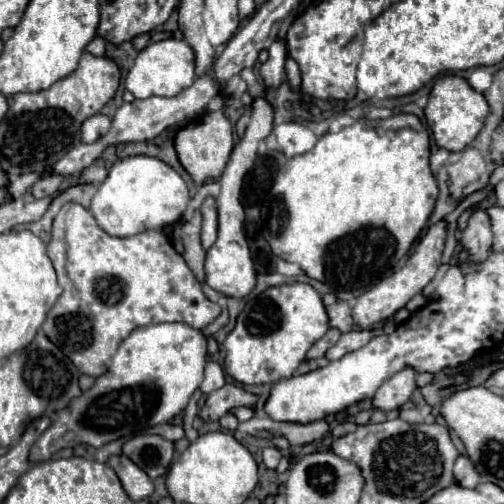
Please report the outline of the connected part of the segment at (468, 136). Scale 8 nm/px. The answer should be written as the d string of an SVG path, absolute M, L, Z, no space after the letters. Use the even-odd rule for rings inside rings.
M445 75L435 81L429 93L429 103L425 107L425 119L433 131L433 139L437 147L457 153L457 151L463 151L467 145L471 145L471 141L477 137L487 117L487 111L489 111L489 105L485 97L477 93L475 89L471 89L463 77Z

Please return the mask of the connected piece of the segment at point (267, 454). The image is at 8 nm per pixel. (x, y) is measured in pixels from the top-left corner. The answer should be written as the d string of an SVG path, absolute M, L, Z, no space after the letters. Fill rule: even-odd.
M269 447L263 451L263 463L269 467L269 469L275 469L277 463L281 459L281 451L277 447Z

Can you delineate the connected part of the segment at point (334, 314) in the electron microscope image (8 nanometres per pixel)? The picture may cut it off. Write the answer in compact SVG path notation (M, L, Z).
M335 301L335 303L327 305L327 315L329 315L329 325L339 329L341 333L353 329L351 307L345 301Z

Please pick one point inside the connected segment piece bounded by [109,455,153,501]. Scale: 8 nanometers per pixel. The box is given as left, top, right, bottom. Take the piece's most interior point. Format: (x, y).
(137, 484)

